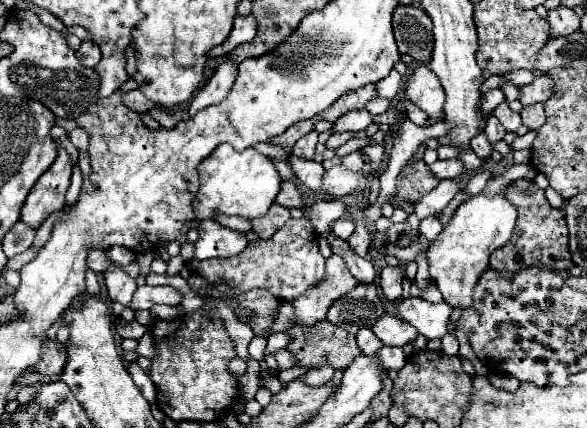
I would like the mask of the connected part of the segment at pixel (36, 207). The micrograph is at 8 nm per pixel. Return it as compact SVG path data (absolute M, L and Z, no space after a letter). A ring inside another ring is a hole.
M57 142L57 158L49 166L49 170L35 182L33 190L29 192L29 198L25 200L25 206L21 208L21 220L27 222L33 228L39 228L41 222L55 210L61 210L65 206L65 192L69 188L71 180L71 156L61 144Z

